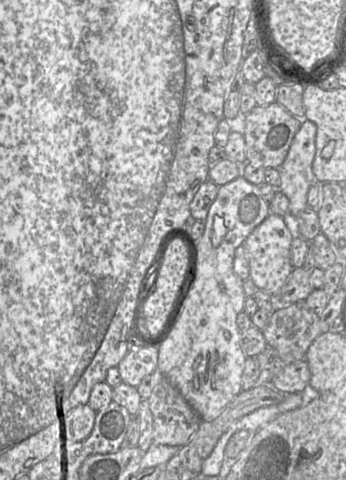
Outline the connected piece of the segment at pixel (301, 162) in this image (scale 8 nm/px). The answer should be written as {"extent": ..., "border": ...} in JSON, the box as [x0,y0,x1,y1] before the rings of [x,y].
{"extent":[278,121,317,216],"border":[[[311,121],[302,122],[294,136],[287,156],[278,168],[279,190],[289,200],[289,213],[298,216],[307,210],[307,193],[317,183],[312,170],[315,157],[317,127]]]}

